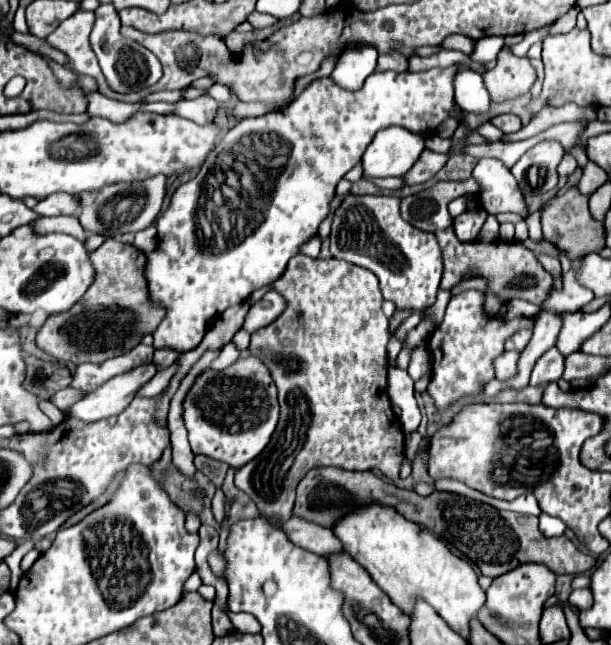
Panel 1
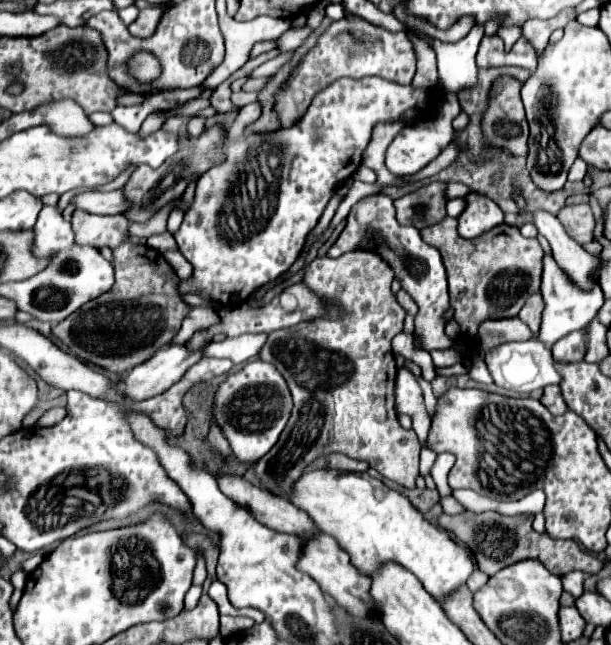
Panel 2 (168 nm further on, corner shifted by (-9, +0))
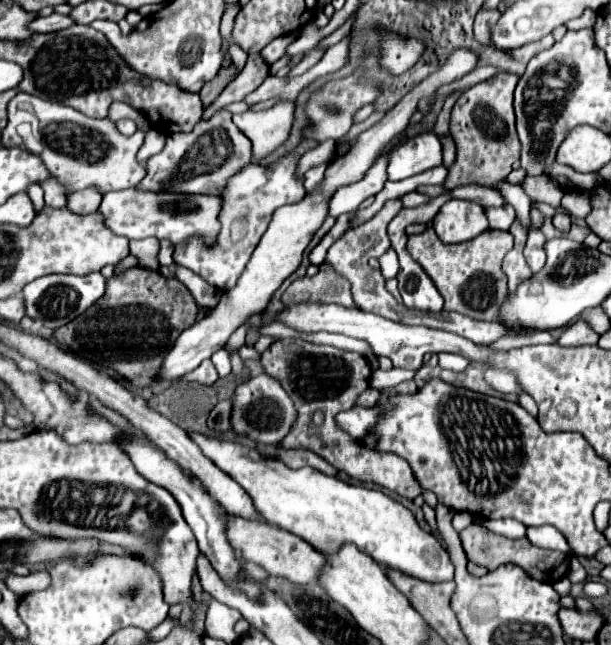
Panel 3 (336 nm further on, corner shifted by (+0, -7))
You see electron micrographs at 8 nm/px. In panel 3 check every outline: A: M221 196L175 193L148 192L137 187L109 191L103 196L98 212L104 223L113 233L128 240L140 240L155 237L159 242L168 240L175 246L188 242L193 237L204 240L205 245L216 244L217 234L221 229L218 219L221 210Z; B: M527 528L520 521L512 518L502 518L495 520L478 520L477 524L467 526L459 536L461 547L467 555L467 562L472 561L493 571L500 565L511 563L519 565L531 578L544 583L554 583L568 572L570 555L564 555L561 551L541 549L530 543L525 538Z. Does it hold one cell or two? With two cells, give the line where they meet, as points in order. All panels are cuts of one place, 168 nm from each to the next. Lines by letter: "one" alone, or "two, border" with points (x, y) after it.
A: one
B: two, border (478, 523), (488, 530), (512, 539), (524, 538)

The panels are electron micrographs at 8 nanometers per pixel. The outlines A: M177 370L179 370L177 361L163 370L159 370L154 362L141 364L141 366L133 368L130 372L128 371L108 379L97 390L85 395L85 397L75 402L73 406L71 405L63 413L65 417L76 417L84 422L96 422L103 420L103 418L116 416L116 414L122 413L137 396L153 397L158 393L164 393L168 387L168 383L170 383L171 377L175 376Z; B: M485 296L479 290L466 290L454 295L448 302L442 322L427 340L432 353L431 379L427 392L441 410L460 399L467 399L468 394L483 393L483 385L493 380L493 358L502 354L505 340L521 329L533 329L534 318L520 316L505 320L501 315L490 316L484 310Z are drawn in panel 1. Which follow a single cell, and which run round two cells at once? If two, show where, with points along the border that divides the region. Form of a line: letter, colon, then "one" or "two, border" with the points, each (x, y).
A: two, border (159, 370), (137, 391), (137, 395)
B: one

